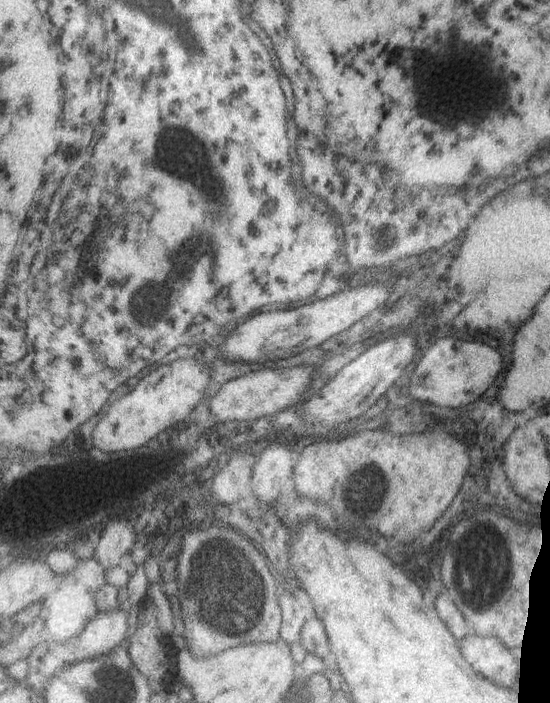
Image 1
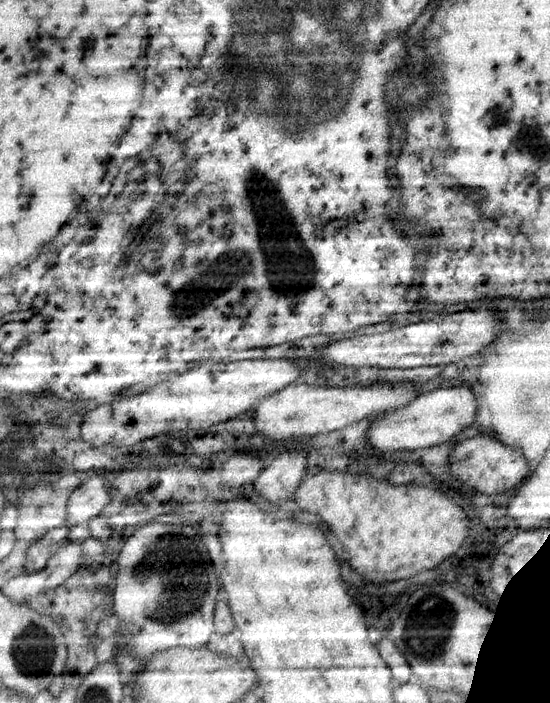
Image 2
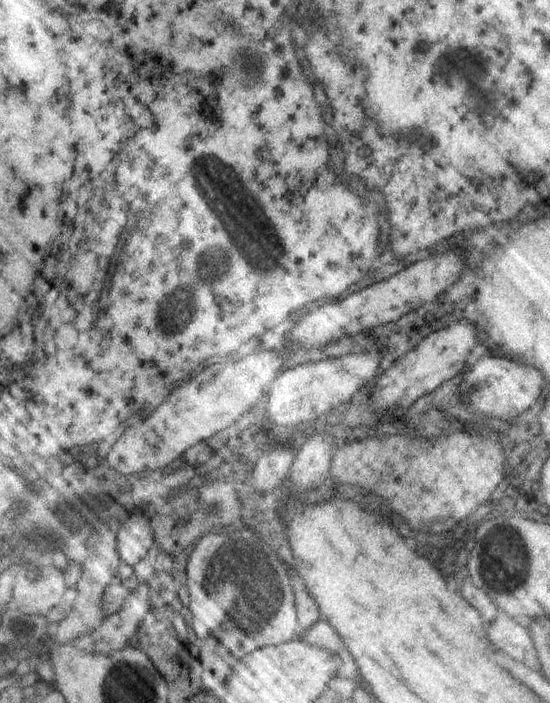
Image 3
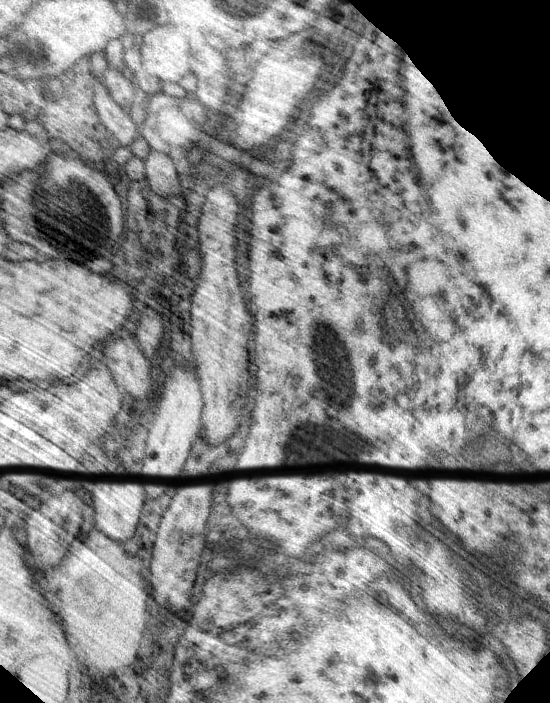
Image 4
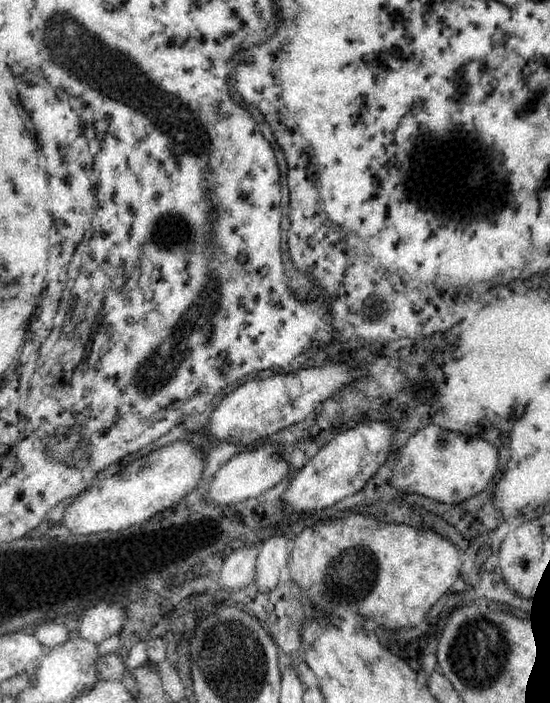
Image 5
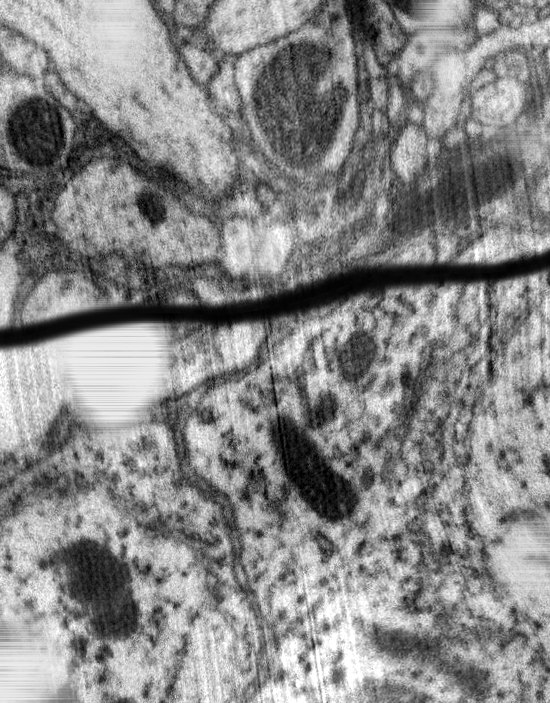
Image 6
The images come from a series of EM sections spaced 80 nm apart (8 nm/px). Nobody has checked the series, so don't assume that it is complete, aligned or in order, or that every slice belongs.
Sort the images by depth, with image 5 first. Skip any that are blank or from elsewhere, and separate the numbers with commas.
5, 1, 6, 3, 2, 4

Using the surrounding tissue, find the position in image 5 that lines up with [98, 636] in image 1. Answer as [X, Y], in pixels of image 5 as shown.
[94, 699]

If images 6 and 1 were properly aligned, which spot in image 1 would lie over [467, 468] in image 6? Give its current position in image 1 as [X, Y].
[44, 176]

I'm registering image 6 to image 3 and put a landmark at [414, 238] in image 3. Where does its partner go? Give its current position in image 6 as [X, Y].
[145, 442]

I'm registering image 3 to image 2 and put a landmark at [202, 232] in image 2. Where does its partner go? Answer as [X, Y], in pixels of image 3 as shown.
[172, 241]

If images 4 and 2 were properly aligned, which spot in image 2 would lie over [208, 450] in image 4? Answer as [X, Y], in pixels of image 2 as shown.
[324, 368]

